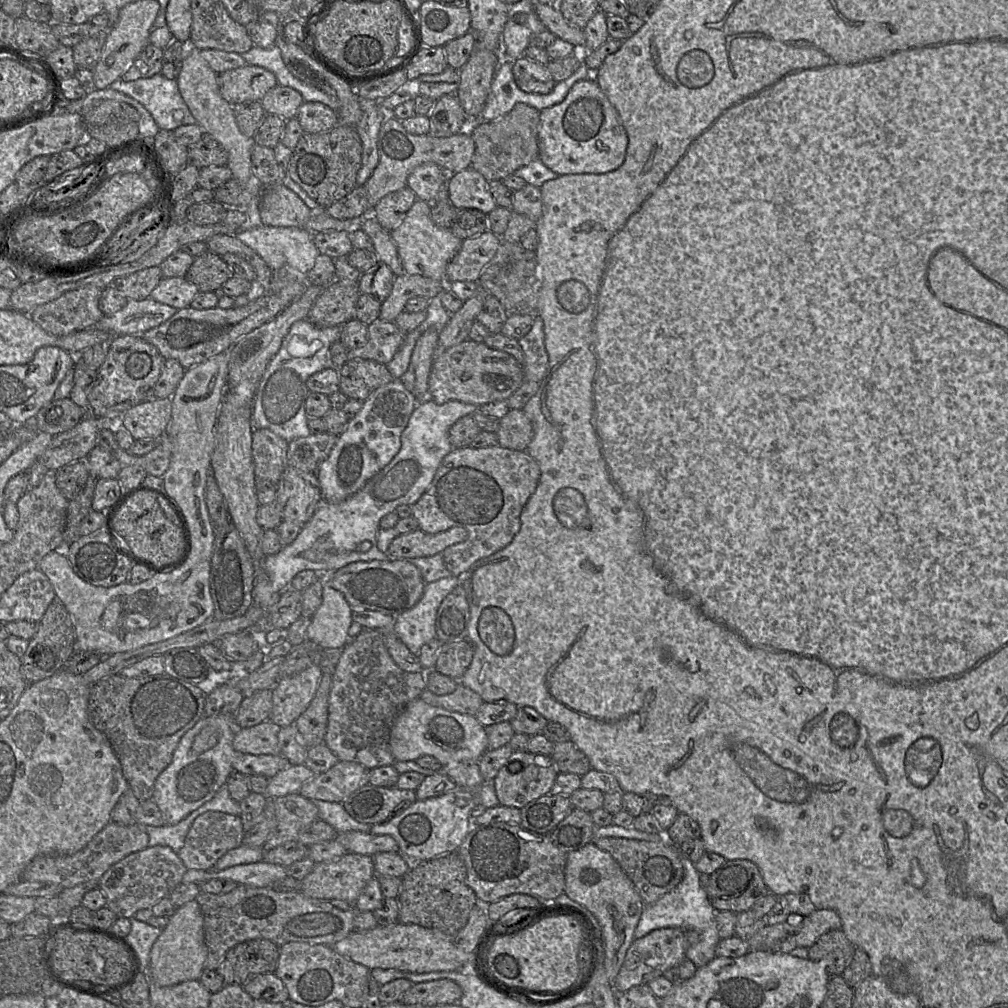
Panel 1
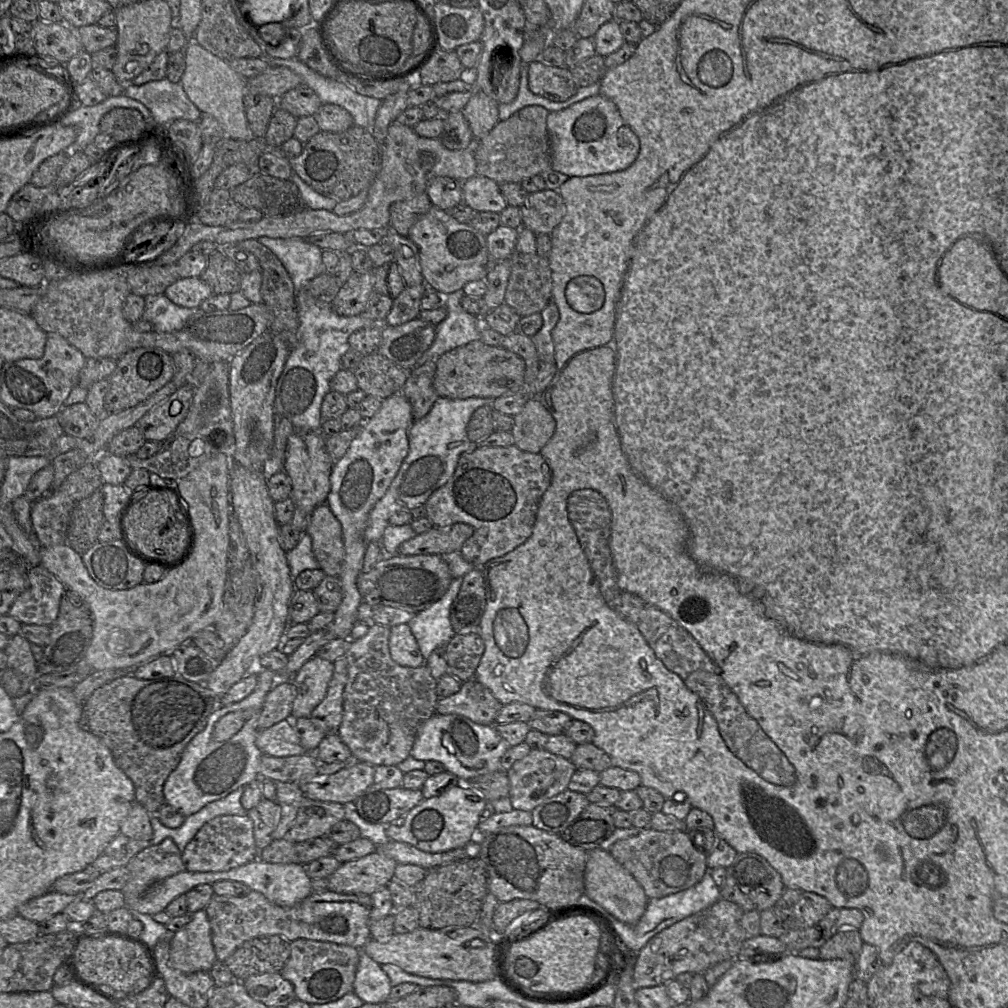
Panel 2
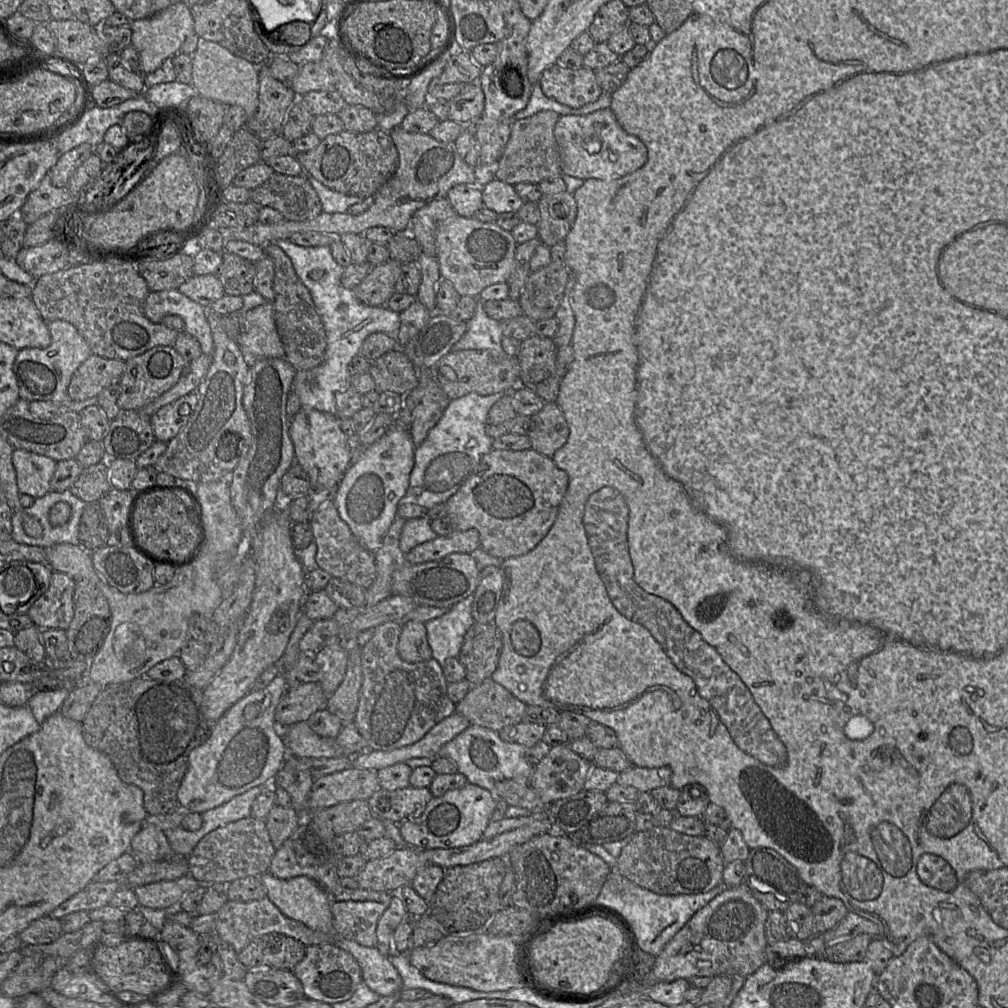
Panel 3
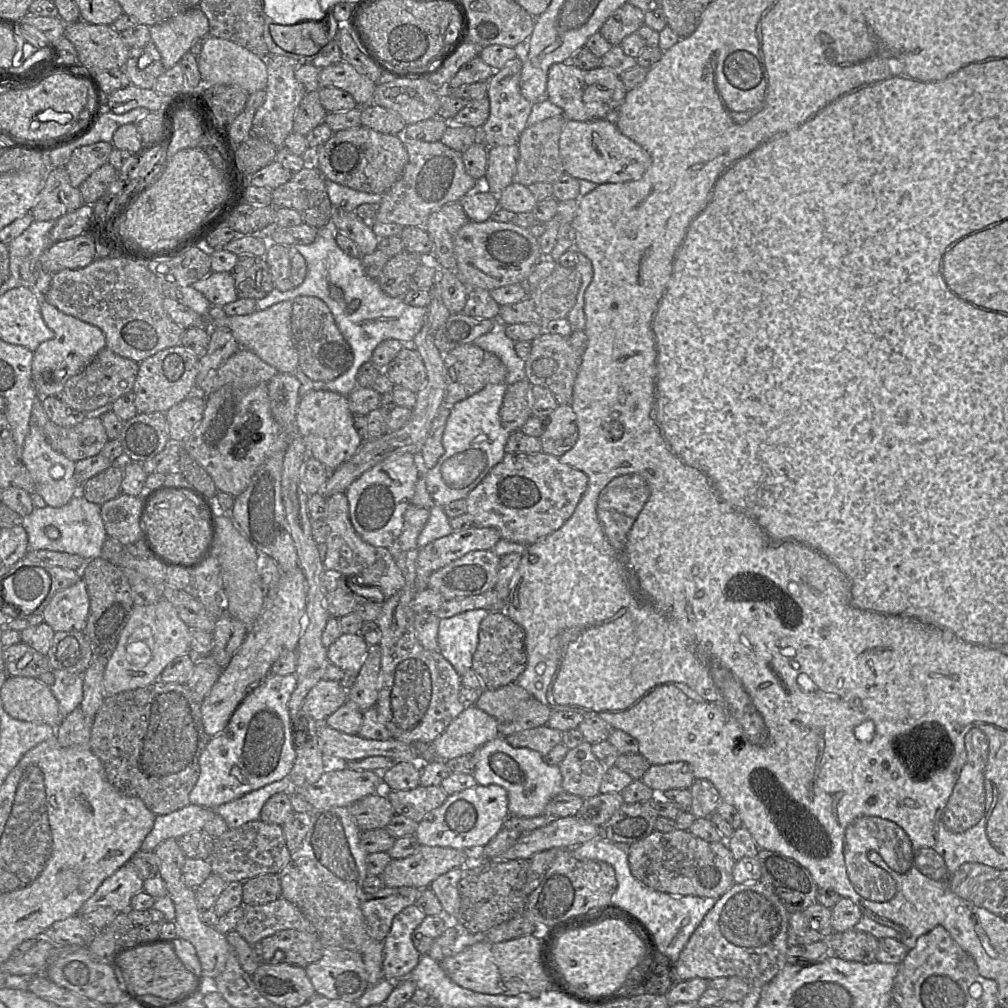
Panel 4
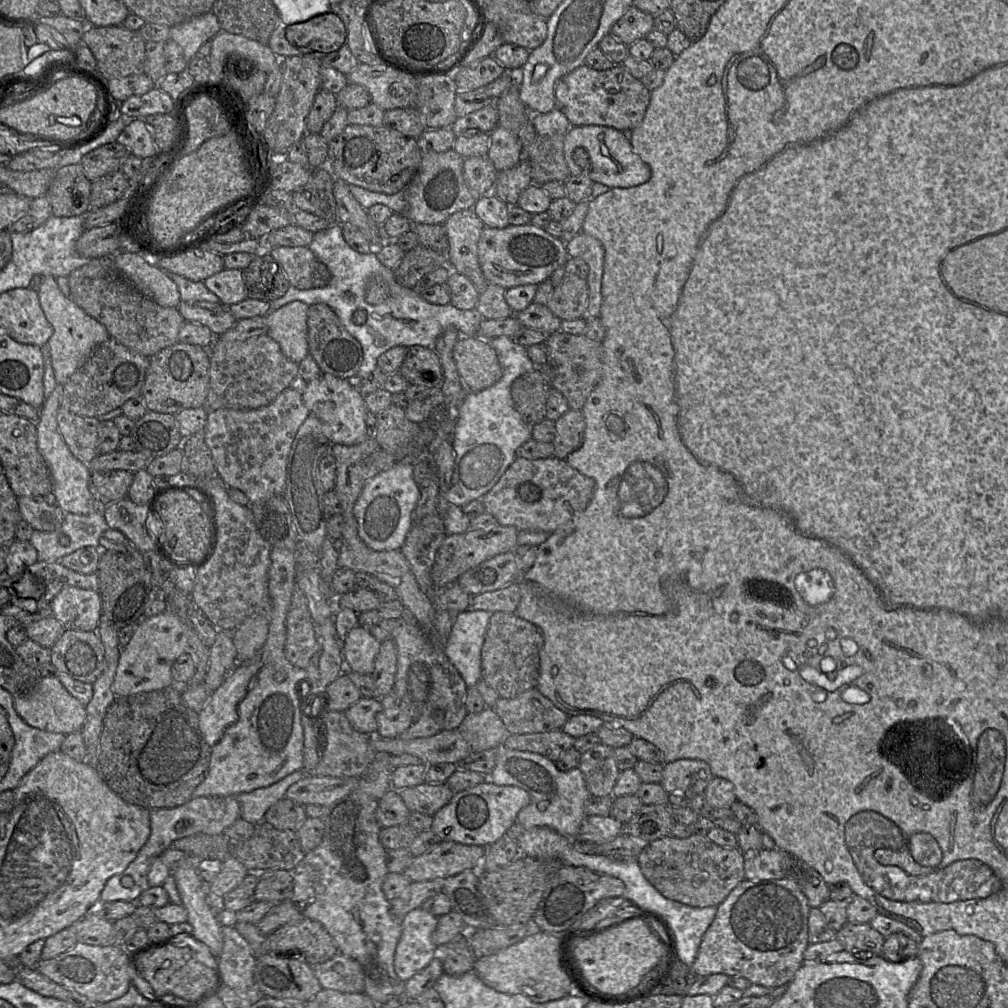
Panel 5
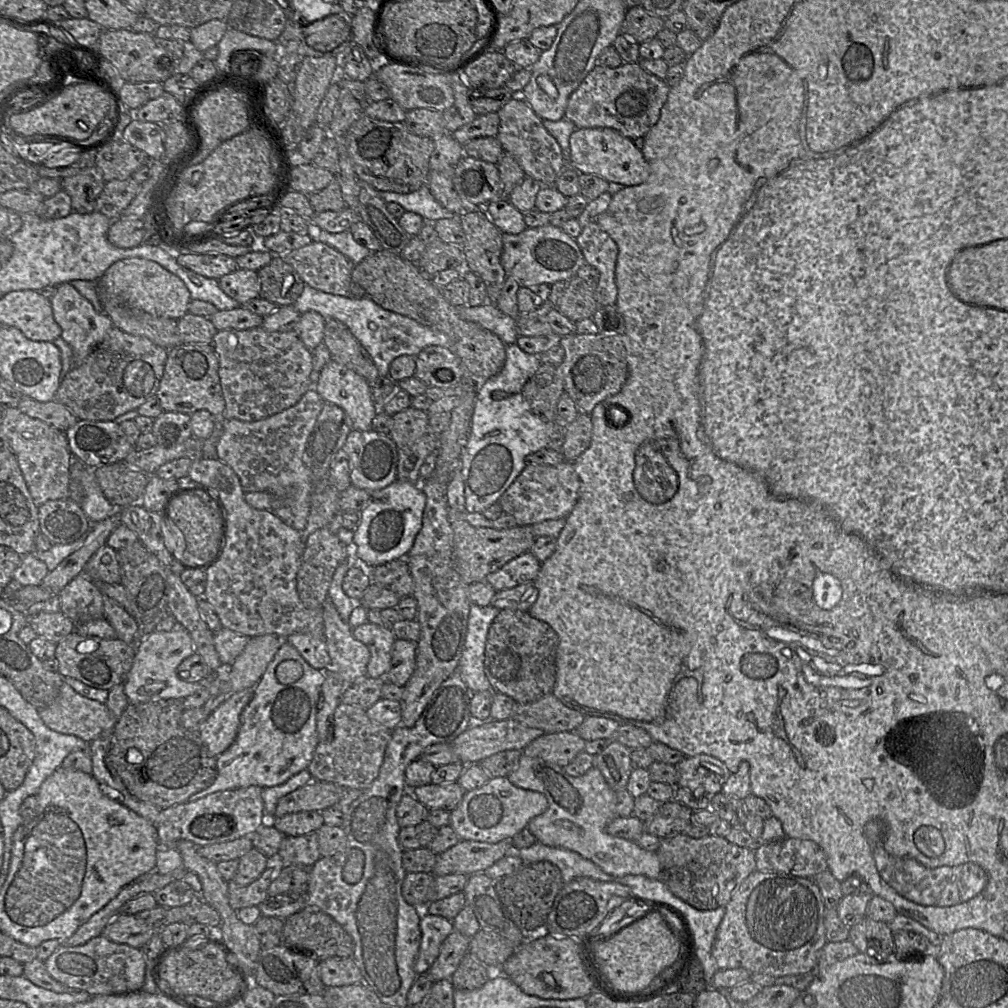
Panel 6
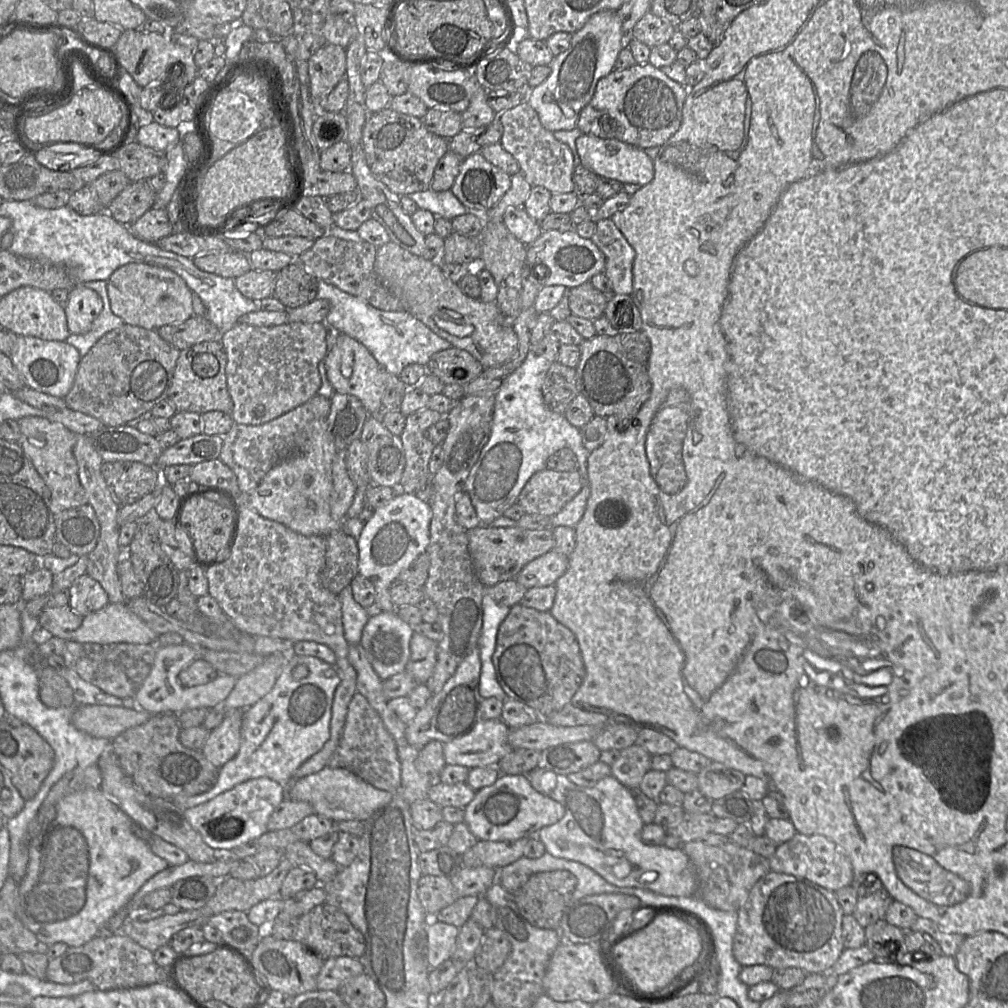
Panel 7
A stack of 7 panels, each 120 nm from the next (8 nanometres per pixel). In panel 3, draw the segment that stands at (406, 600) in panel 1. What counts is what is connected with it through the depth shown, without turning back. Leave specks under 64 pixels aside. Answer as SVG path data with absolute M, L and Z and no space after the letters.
M452 553L442 559L421 564L406 563L392 577L392 595L410 598L418 607L450 608L472 597L479 582L480 567L467 553Z

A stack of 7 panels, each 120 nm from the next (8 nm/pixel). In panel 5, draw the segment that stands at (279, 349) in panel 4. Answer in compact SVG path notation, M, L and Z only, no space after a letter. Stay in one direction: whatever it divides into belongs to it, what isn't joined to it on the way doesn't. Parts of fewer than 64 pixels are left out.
M293 301L277 310L269 311L266 315L267 335L279 344L281 352L287 359L298 365L308 355L309 351L307 341L308 308L309 306L303 302Z

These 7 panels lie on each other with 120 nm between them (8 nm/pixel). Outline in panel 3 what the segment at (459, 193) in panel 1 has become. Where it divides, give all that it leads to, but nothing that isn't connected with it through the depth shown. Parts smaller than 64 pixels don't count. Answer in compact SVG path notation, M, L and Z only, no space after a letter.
M497 179L490 180L482 190L484 207L500 214L517 212L524 204L514 186Z

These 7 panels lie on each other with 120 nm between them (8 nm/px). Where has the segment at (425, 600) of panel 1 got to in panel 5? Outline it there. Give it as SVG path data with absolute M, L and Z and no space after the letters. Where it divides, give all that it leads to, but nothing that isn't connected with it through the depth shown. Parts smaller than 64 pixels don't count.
M485 610L459 613L445 644L444 652L467 688L473 688L482 677L481 652L491 616Z

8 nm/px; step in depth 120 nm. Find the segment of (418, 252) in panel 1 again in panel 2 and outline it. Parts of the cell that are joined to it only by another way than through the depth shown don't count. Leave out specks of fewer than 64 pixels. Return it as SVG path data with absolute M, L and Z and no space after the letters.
M434 206L410 228L407 237L418 247L425 284L443 294L457 292L471 281L485 279L493 265L486 235L470 224L458 222L445 210Z

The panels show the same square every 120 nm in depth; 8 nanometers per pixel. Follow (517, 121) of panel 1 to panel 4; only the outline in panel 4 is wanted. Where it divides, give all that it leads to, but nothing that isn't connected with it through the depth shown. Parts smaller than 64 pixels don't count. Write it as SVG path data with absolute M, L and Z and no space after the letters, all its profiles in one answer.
M564 115L550 117L531 126L527 126L518 140L519 157L513 183L529 186L536 182L551 183L563 175L559 152L559 139L567 119Z

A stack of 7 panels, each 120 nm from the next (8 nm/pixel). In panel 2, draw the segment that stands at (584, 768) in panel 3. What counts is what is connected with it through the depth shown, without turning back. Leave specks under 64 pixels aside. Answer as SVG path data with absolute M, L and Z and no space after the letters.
M545 749L531 750L506 772L510 783L509 799L513 809L532 812L547 799L567 790L576 770L577 768L569 759L552 754Z

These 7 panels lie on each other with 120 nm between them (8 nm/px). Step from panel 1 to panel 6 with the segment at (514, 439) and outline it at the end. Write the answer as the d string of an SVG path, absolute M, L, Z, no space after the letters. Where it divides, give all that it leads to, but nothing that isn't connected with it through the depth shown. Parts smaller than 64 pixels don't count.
M578 414L577 418L563 431L562 455L568 462L576 460L588 449L592 437L592 422L589 415Z

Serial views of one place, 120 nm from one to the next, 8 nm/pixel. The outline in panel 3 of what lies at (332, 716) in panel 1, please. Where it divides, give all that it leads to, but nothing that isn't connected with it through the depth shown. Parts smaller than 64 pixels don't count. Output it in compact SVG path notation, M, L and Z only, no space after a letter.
M403 624L378 625L373 637L360 648L363 681L353 723L366 740L368 750L391 751L412 745L456 710L456 704L447 695L448 682L438 661L431 658L409 663L399 656L397 645Z

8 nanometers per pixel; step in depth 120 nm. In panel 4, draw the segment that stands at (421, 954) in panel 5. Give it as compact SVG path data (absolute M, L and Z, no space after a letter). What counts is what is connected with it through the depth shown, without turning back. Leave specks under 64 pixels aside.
M412 905L393 919L390 932L384 940L384 979L397 983L408 978L419 963L421 954L413 945L412 934L425 917L425 913Z

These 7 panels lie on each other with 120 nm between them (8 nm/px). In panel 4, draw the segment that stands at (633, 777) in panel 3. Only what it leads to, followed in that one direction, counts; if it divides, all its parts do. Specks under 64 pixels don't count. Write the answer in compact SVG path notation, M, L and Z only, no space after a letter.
M678 761L651 765L640 780L660 795L670 789L689 789L695 777L689 764Z

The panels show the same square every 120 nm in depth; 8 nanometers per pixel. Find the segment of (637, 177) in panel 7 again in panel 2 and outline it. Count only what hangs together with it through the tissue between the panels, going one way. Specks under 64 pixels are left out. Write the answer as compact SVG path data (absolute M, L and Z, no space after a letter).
M602 94L585 98L563 110L549 112L546 122L551 146L551 167L569 177L621 171L630 167L638 156L638 137L623 120L616 105Z

